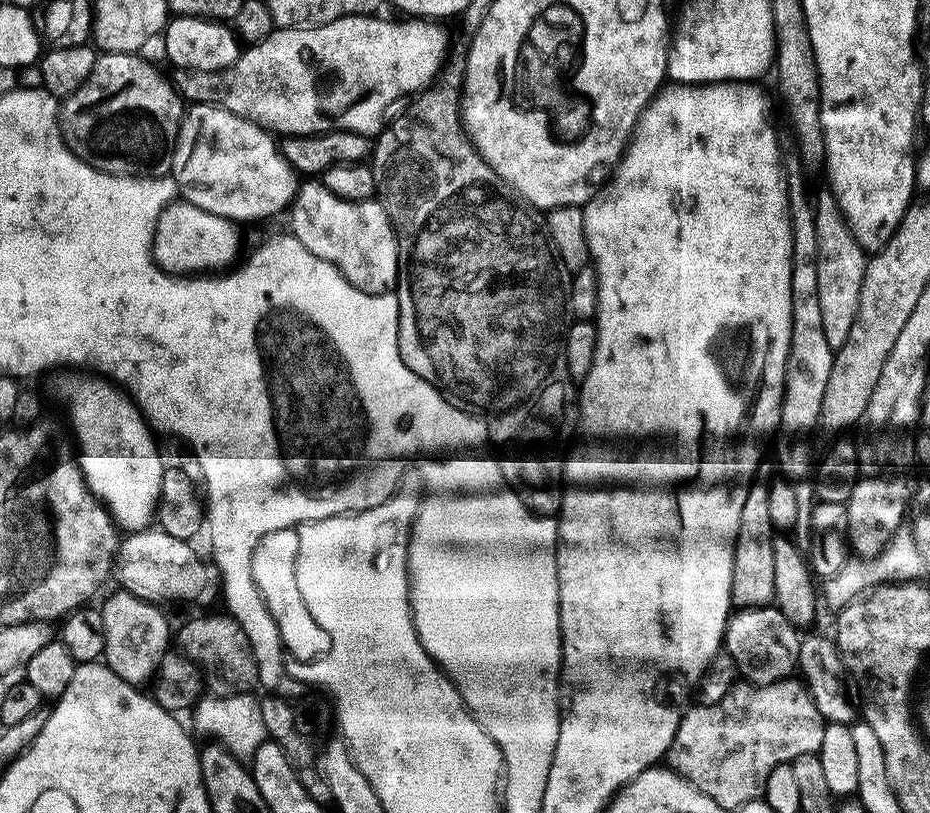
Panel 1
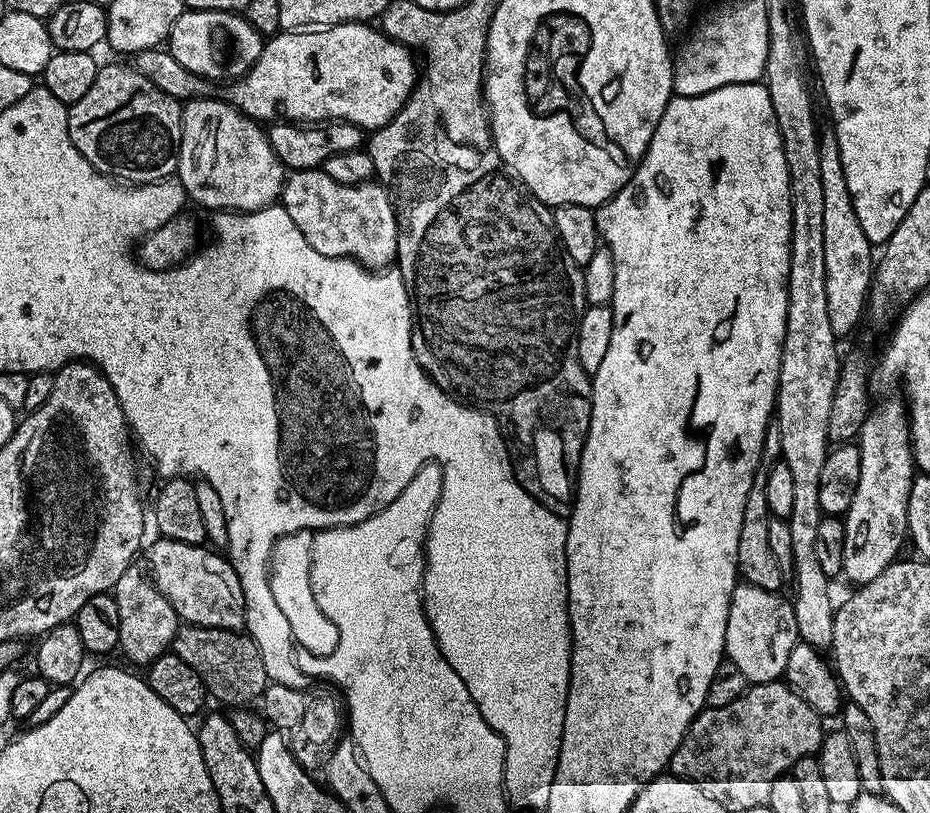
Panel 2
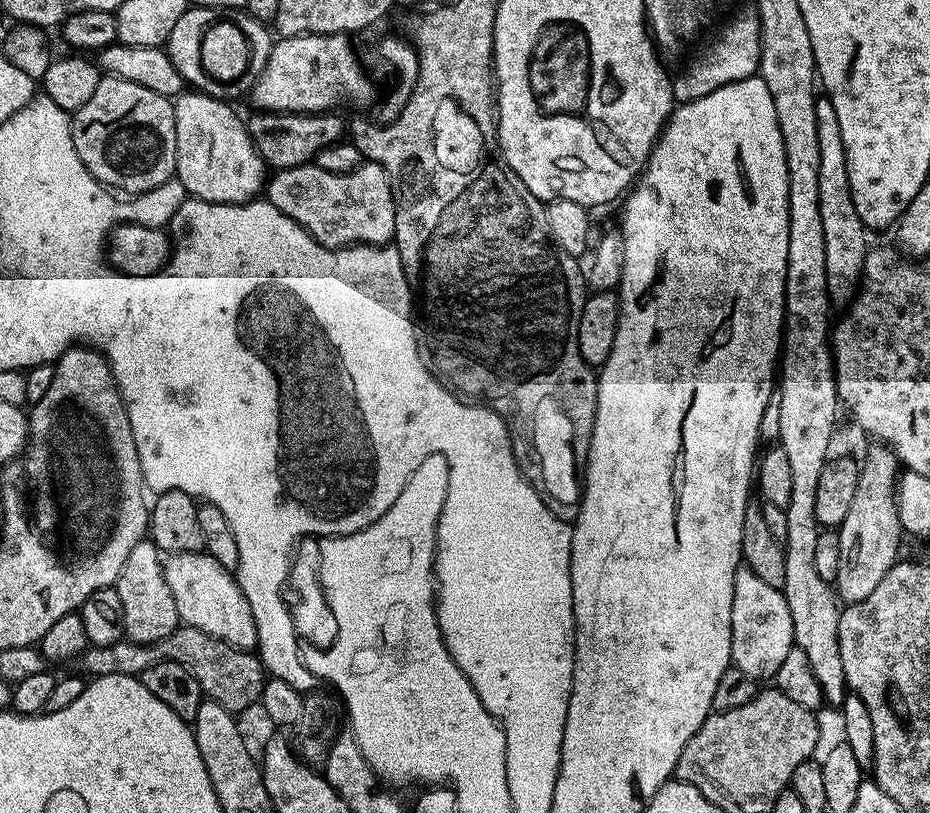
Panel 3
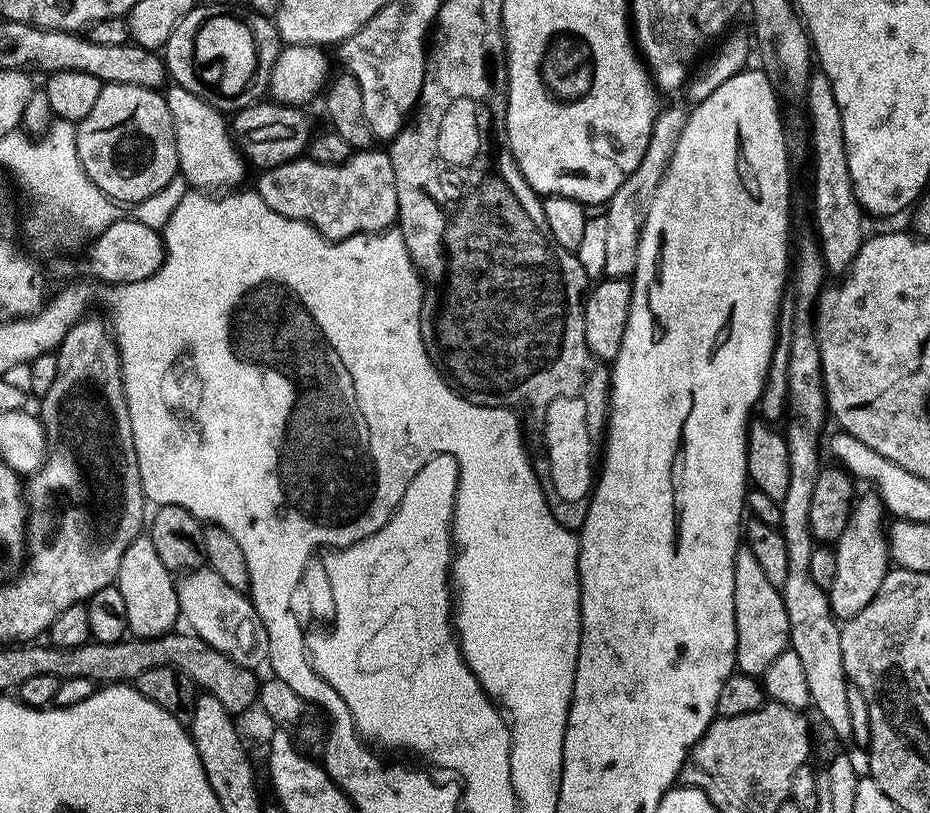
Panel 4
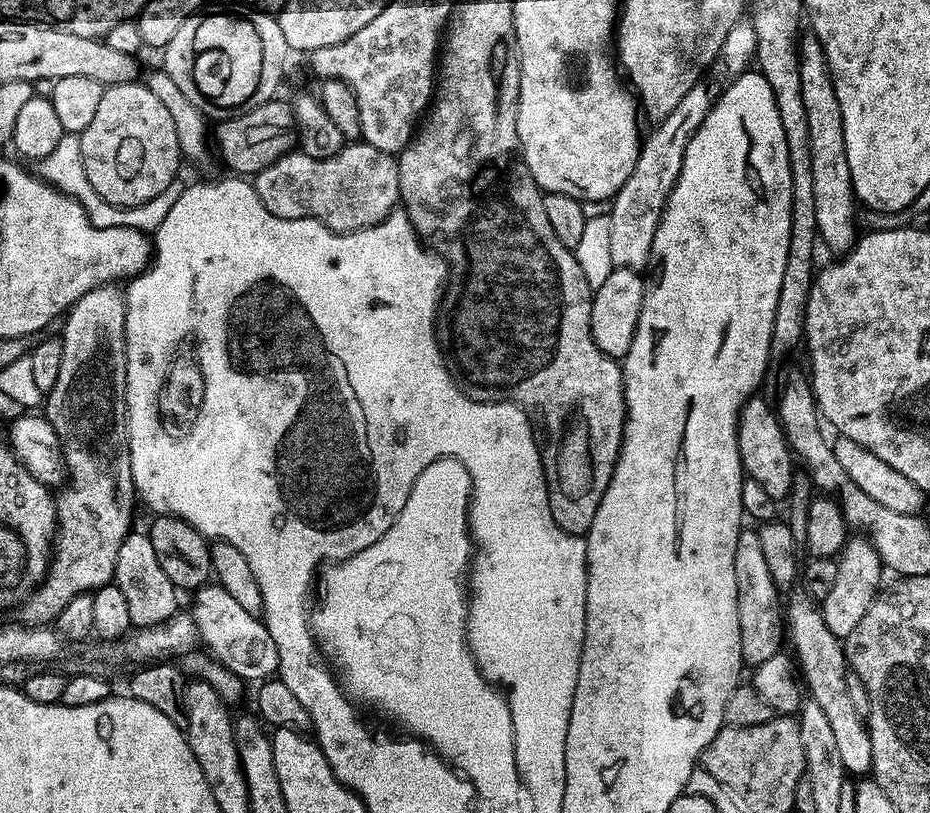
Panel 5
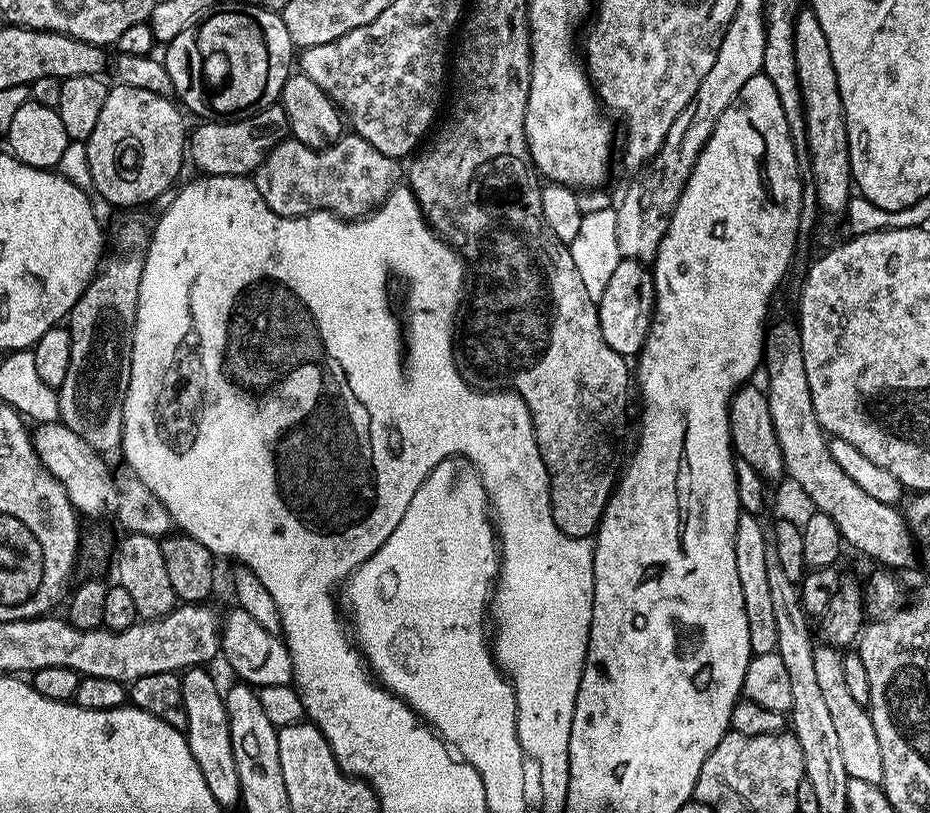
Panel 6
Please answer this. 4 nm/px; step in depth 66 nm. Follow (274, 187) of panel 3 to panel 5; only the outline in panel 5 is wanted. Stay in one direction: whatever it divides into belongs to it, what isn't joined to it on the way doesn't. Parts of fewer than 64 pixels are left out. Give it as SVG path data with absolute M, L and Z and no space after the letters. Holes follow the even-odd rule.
M348 142L341 152L334 154L334 158L310 158L299 150L287 152L278 158L278 162L256 173L254 183L258 198L262 198L266 210L278 218L310 218L320 220L334 232L356 232L359 228L381 224L400 204L399 165L400 161L393 153L383 152L363 142Z

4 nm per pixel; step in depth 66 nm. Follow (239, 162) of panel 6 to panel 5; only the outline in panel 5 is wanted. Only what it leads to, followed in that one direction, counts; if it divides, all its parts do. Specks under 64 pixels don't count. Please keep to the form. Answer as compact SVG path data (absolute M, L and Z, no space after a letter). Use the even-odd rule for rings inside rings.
M273 98L250 110L250 114L219 121L214 128L214 144L220 147L224 164L232 171L229 173L244 178L255 177L256 173L278 162L278 158L297 147L296 116L292 112L291 103L284 101L283 104L280 98Z

